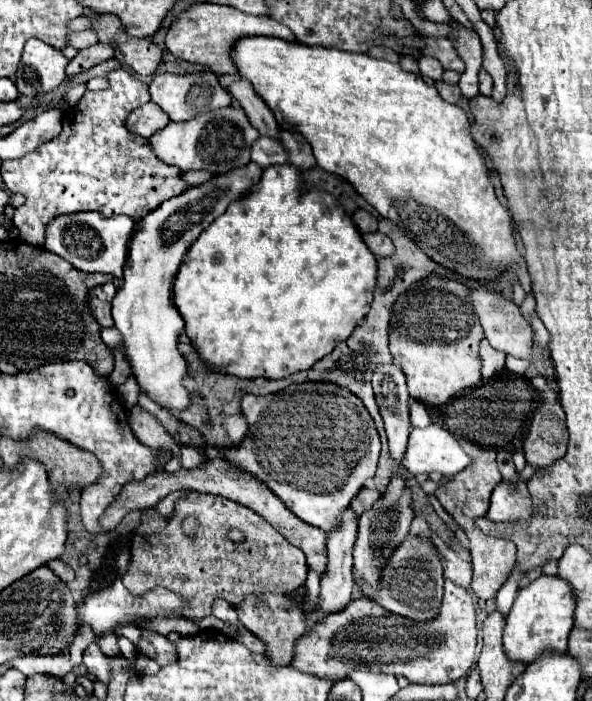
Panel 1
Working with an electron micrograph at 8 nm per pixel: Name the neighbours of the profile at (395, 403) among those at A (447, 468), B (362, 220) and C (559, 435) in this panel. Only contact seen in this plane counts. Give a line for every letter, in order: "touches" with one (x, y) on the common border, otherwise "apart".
A: touches (406, 446)
B: apart
C: apart

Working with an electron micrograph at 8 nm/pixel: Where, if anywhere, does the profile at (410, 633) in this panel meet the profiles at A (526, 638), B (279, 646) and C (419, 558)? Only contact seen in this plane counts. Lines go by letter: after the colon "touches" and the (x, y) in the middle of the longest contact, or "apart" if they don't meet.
A: apart
B: touches (294, 645)
C: touches (407, 617)

